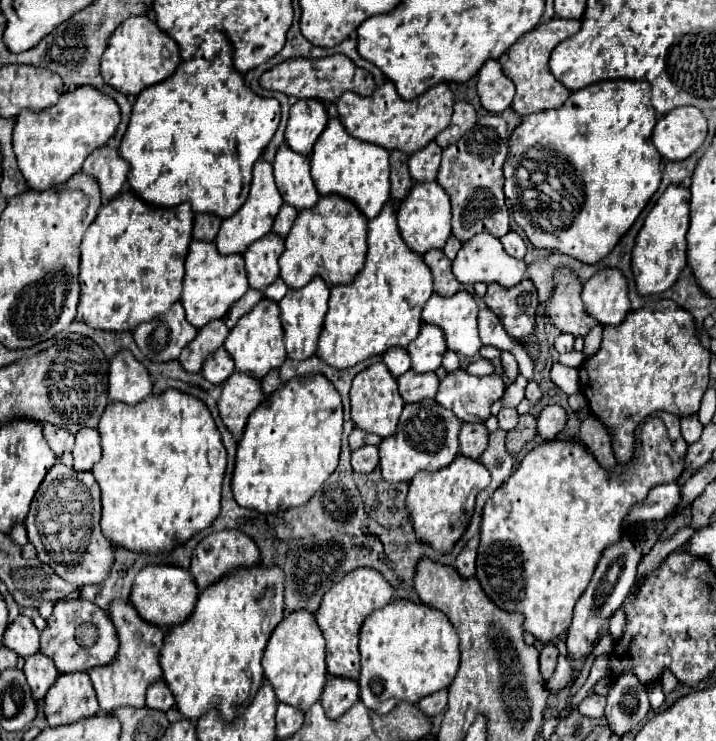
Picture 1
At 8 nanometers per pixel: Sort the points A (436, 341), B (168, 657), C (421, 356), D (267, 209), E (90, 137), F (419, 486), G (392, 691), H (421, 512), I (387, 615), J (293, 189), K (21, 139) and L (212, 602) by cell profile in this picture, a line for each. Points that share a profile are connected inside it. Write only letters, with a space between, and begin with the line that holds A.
A C
B L
D
E K
F H
G I
J

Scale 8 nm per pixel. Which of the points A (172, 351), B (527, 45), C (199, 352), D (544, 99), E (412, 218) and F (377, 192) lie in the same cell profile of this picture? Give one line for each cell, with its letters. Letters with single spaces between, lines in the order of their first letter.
A
B D
C
E
F

